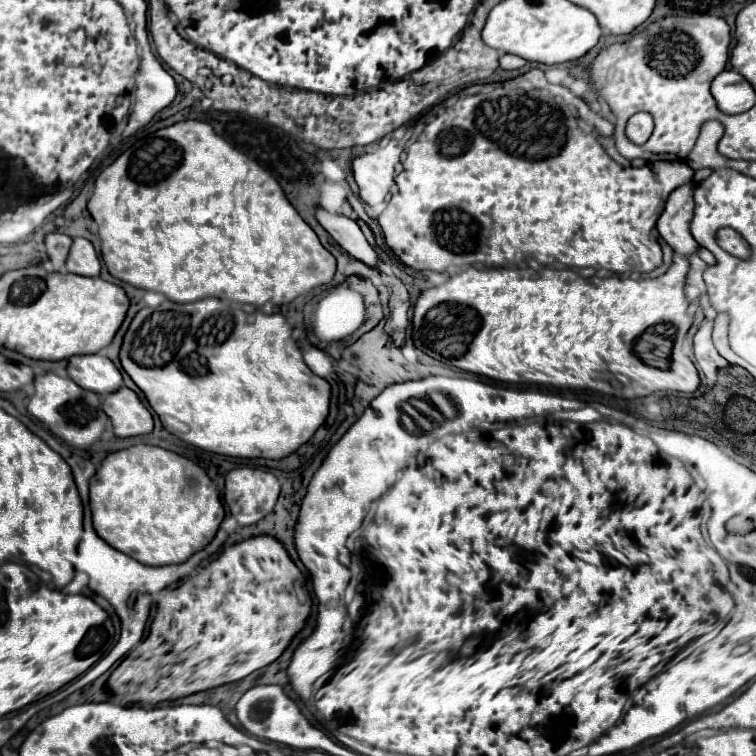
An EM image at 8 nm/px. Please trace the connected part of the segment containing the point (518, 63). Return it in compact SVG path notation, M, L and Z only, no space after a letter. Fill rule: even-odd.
M502 55L498 61L500 61L502 69L520 69L526 63L526 61L522 61L522 57L514 57L514 55Z

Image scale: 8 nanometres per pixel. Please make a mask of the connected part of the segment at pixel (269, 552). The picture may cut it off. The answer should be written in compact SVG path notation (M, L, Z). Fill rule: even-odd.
M256 535L226 547L196 575L180 581L174 589L162 591L148 637L122 659L106 681L112 697L126 706L156 706L198 691L236 683L274 663L286 651L290 641L304 629L310 615L310 607L300 605L294 591L294 579L300 577L302 571L294 565L288 551L276 537Z

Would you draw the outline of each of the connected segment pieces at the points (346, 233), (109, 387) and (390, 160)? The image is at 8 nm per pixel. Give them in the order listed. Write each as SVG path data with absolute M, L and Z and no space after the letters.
M318 209L316 213L320 225L332 235L332 239L354 259L362 261L368 267L378 267L378 253L366 241L362 229L356 221L344 215L332 215L326 209Z
M74 355L68 359L66 367L70 379L86 391L112 393L122 385L122 375L108 357L94 355Z
M392 139L386 147L354 159L354 177L360 187L360 197L368 205L374 207L386 199L394 183L394 165L400 161L400 153L400 143Z

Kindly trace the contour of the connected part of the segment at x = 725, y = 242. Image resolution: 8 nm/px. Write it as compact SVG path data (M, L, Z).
M720 229L717 232L716 240L726 253L730 253L734 257L740 257L740 259L748 259L750 257L750 245L740 237L738 231L734 231L734 229Z

